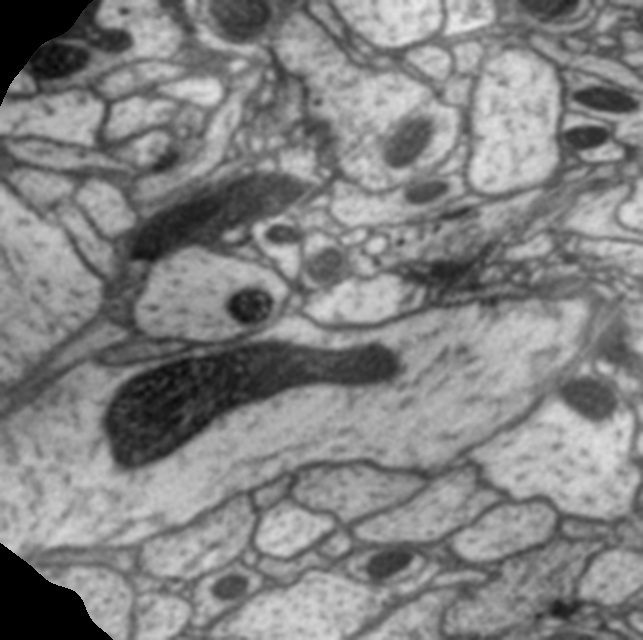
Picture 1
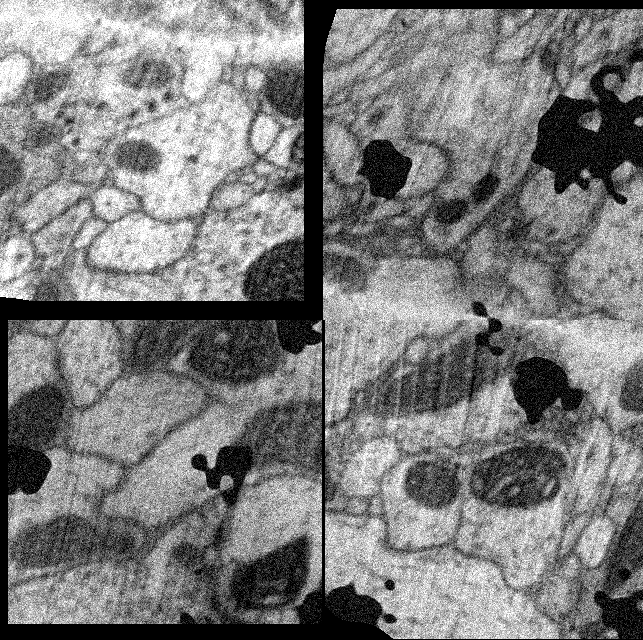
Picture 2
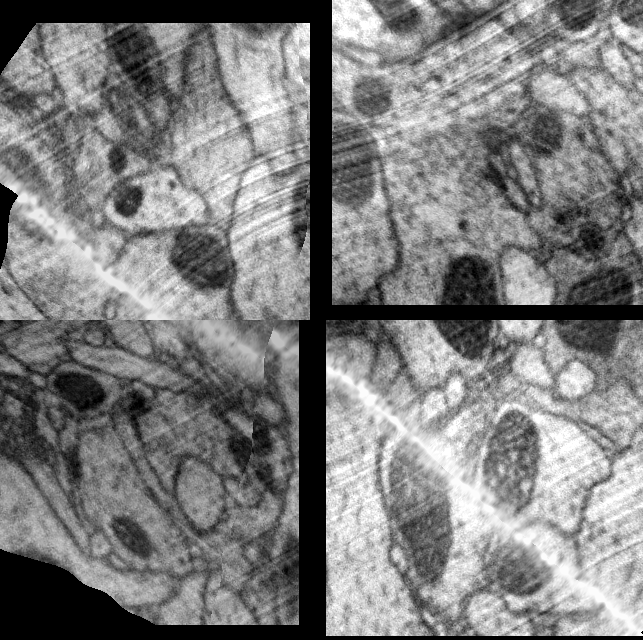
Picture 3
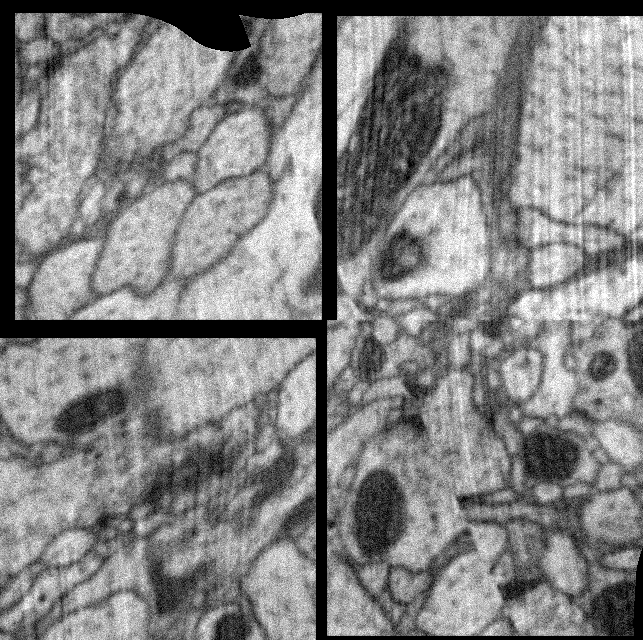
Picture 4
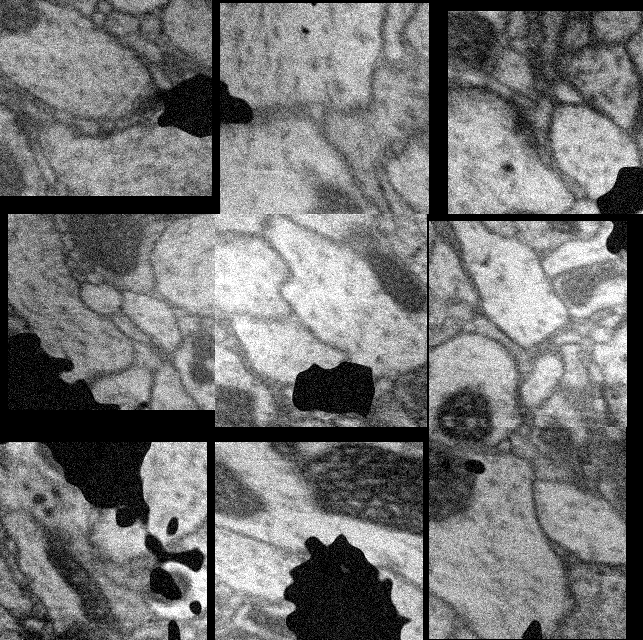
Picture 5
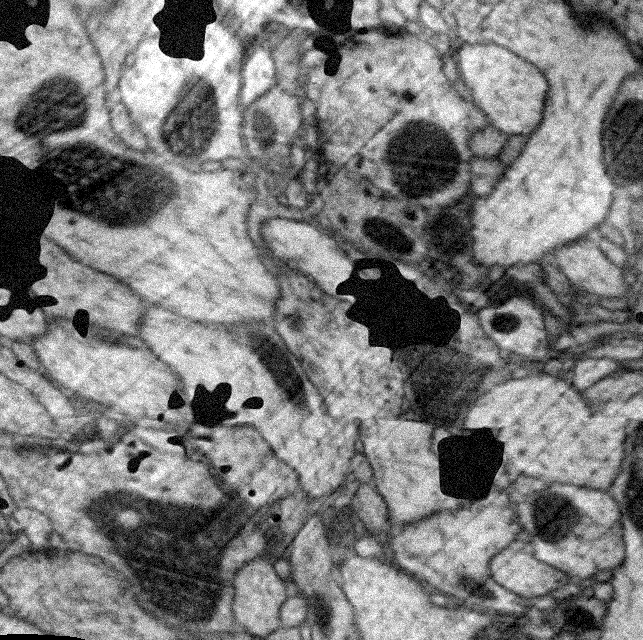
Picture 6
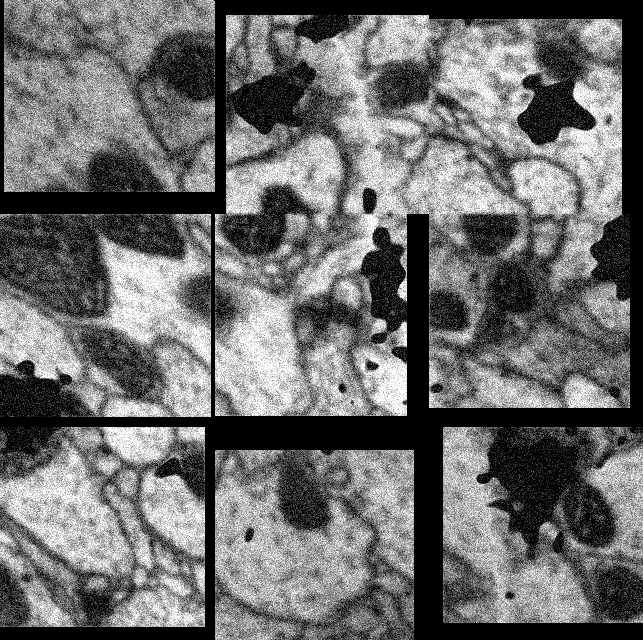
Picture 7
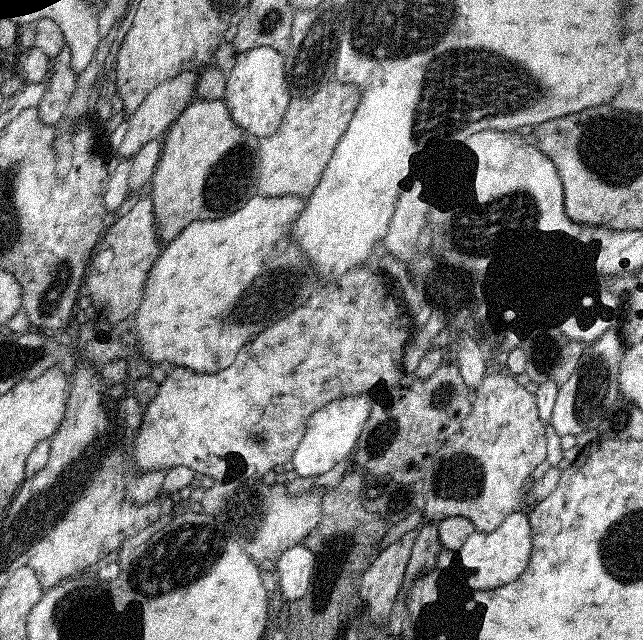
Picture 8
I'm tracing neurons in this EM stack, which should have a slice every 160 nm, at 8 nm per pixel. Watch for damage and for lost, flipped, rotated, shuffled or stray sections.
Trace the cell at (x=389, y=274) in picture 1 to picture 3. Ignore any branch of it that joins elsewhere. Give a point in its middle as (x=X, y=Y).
(x=531, y=297)

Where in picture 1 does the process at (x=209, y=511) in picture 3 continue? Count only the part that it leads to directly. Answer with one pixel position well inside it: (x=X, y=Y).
(x=610, y=579)

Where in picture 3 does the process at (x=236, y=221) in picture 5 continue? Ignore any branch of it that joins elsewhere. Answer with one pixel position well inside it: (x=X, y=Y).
(x=211, y=143)

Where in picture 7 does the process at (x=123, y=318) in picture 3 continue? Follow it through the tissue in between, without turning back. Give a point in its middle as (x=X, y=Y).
(x=141, y=544)

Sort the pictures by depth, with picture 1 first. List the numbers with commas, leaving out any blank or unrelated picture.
1, 4, 5, 6, 7, 8, 2, 3

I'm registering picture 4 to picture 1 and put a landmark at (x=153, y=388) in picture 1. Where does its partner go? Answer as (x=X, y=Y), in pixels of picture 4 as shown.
(x=422, y=115)

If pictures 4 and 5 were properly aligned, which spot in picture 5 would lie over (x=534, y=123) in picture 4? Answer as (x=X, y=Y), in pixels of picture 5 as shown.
(x=299, y=105)

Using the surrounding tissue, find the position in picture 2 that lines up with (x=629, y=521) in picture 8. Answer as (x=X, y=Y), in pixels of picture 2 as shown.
(x=295, y=255)

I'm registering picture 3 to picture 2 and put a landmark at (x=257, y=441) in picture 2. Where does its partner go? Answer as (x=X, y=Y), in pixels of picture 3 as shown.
(x=249, y=63)

